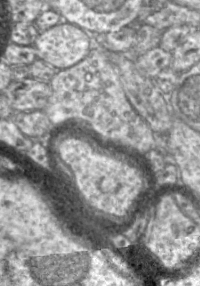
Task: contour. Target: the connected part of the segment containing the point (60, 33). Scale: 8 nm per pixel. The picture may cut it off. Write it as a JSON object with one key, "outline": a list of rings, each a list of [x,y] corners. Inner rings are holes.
{"outline":[[[62,20],[40,32],[33,43],[37,58],[57,69],[69,68],[84,59],[93,47],[93,36]]]}

